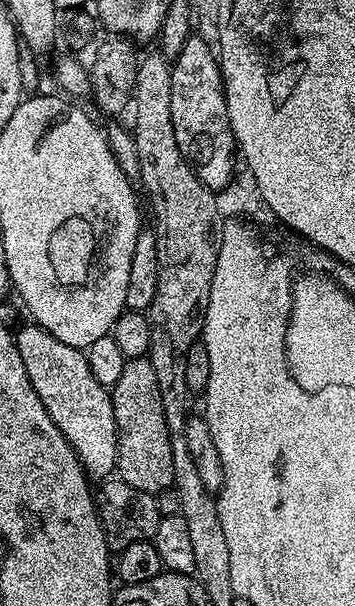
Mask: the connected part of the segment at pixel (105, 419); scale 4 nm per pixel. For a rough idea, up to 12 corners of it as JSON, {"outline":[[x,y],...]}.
{"outline":[[40,325],[16,330],[52,424],[87,471],[113,471],[110,390],[83,351]]}

